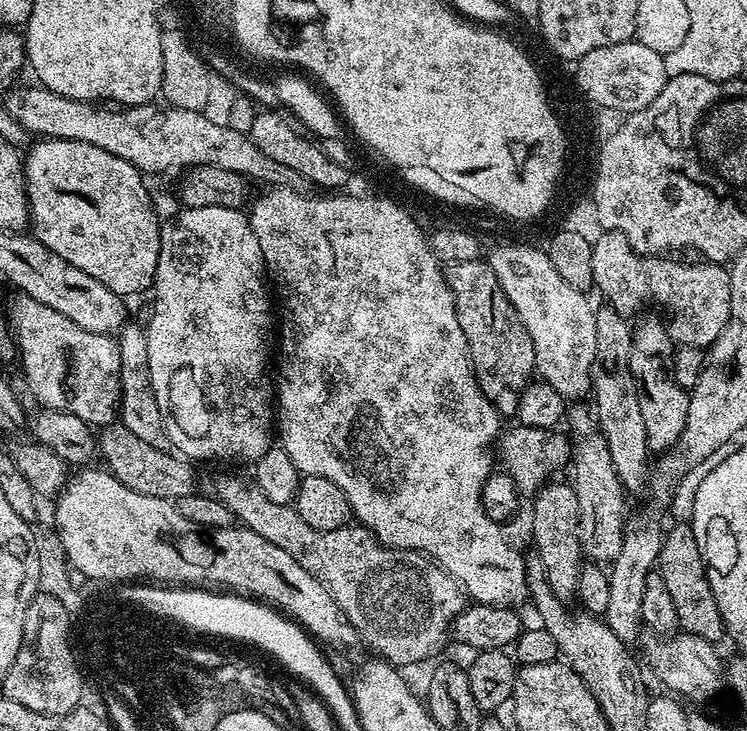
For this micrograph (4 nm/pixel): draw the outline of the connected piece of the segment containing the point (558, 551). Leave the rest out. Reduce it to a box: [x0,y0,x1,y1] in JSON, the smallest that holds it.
[532,481,584,602]

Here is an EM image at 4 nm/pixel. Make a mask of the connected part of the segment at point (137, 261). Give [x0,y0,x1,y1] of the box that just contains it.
[23,138,162,298]

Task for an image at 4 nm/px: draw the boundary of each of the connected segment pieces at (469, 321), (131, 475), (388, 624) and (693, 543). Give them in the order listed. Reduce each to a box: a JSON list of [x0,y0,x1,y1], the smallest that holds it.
[[446,259,536,417],[98,422,197,502],[210,476,466,666],[658,523,726,641]]

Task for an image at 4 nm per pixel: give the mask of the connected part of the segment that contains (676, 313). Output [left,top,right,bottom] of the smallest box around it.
[592,230,730,349]

